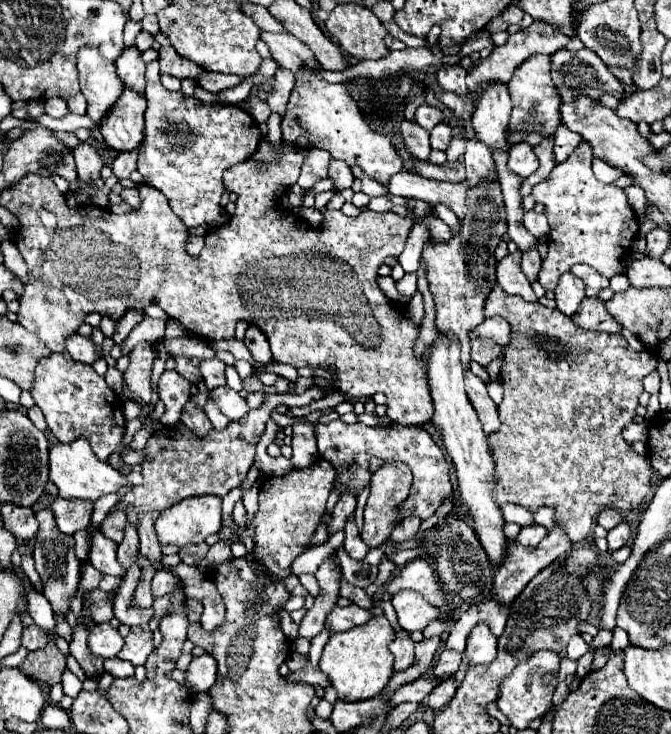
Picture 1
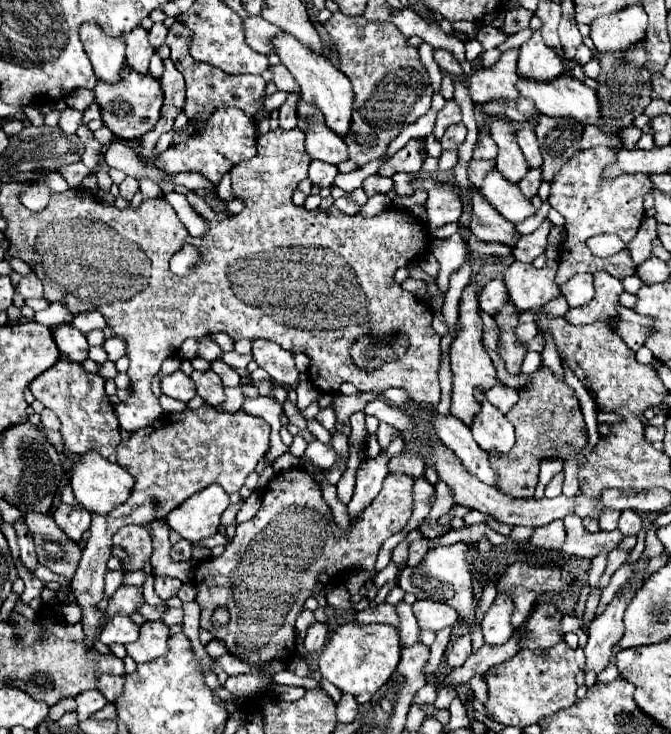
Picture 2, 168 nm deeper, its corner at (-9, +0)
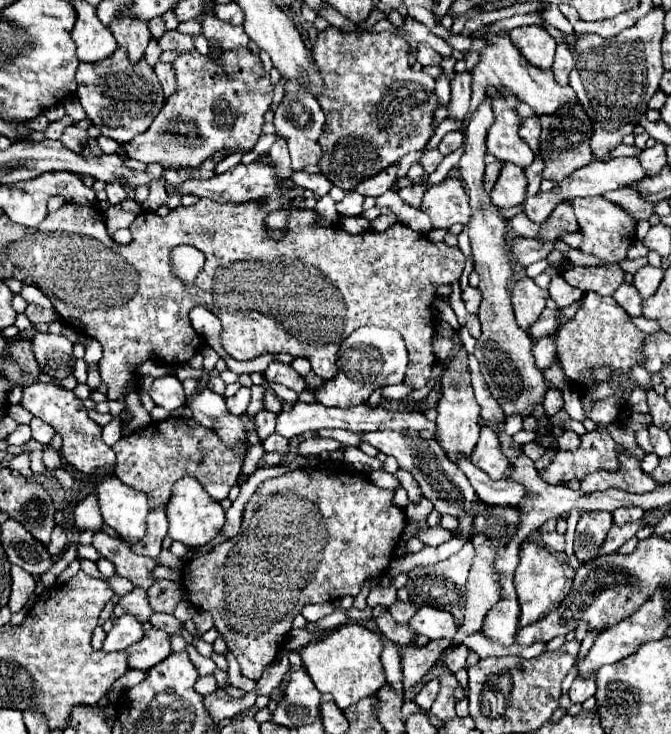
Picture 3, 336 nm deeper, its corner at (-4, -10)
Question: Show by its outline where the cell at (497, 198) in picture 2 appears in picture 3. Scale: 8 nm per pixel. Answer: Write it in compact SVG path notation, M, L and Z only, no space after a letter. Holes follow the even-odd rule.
M519 212L517 216L513 216L511 220L507 220L509 228L517 234L517 236L525 236L525 238L537 238L539 234L539 224L533 224L523 212Z

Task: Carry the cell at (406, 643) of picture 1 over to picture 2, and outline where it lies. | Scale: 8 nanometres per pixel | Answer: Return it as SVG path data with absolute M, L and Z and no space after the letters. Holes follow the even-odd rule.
M398 602L396 612L398 612L398 618L400 618L398 634L400 634L402 648L418 644L420 642L420 628L418 628L418 622L416 622L416 618L412 614L412 606L406 604L406 602Z

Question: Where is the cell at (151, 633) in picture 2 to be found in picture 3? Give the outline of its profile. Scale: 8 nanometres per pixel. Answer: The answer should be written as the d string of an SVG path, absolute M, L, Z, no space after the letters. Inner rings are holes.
M149 628L141 642L129 646L129 666L137 670L149 670L161 660L165 660L171 650L171 636L163 630Z

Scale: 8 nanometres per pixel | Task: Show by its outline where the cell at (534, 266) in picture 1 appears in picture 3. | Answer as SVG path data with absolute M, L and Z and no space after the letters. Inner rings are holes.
M563 202L541 224L539 240L555 240L557 236L561 236L565 232L575 232L575 230L577 230L577 220L575 220L573 208L569 206L569 202Z

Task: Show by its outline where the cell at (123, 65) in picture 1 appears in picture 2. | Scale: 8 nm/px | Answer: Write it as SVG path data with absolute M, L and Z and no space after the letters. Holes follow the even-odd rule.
M136 26L132 32L124 34L124 42L126 42L126 60L128 66L134 68L140 74L148 74L148 64L150 64L150 56L154 54L152 44L148 42L148 32L140 26Z

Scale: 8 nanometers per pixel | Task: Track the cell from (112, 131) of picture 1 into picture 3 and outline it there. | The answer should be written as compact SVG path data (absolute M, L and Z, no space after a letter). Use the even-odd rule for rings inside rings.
M117 48L105 62L79 64L77 98L93 126L97 126L103 136L109 136L119 144L127 144L137 134L145 132L165 102L161 84L157 82L157 76L145 58L133 64L121 48Z

